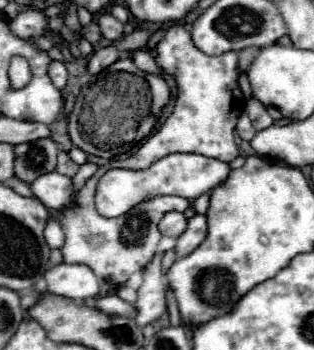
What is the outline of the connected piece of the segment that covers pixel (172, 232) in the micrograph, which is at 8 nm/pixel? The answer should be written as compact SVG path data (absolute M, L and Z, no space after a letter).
M167 212L159 222L159 232L163 236L171 236L171 238L181 236L185 232L185 228L187 228L187 218L181 212Z

